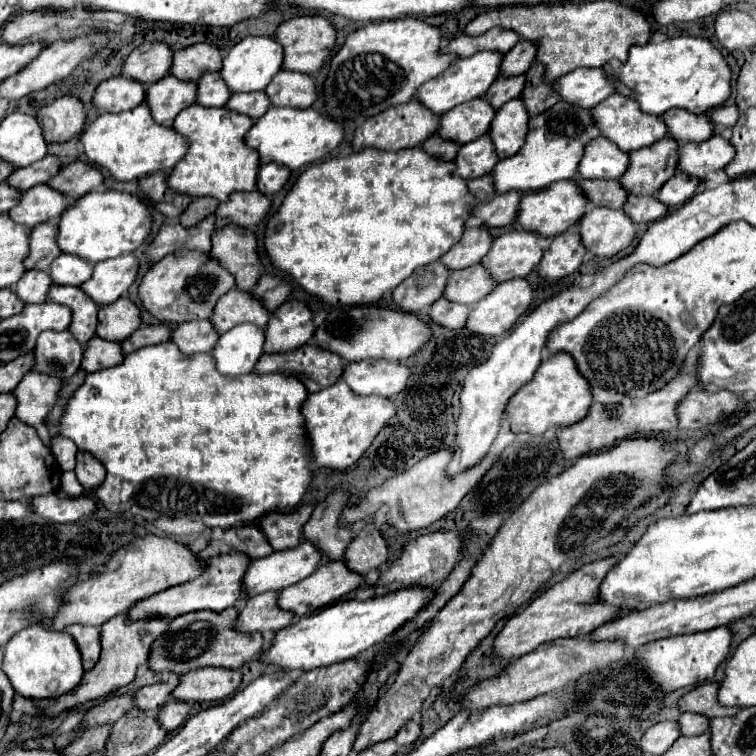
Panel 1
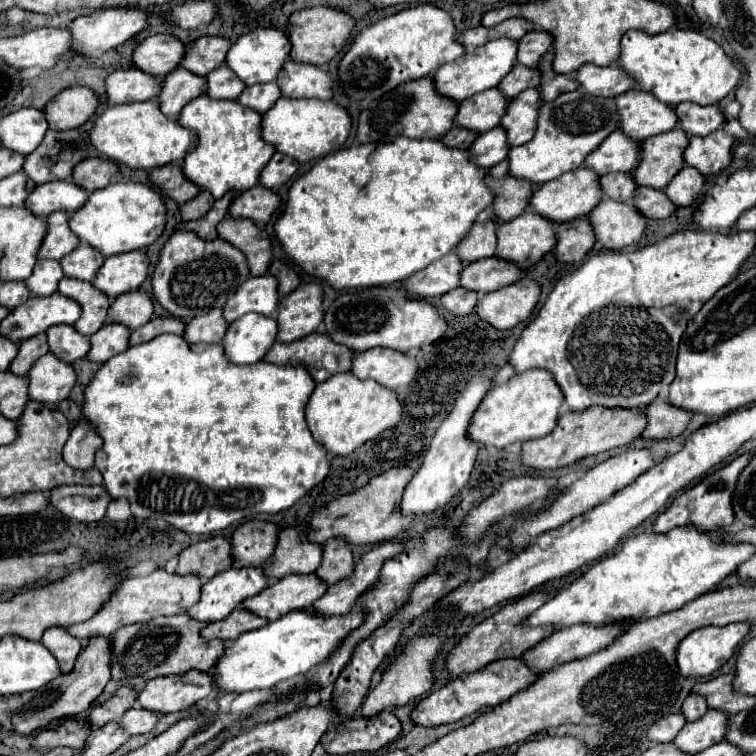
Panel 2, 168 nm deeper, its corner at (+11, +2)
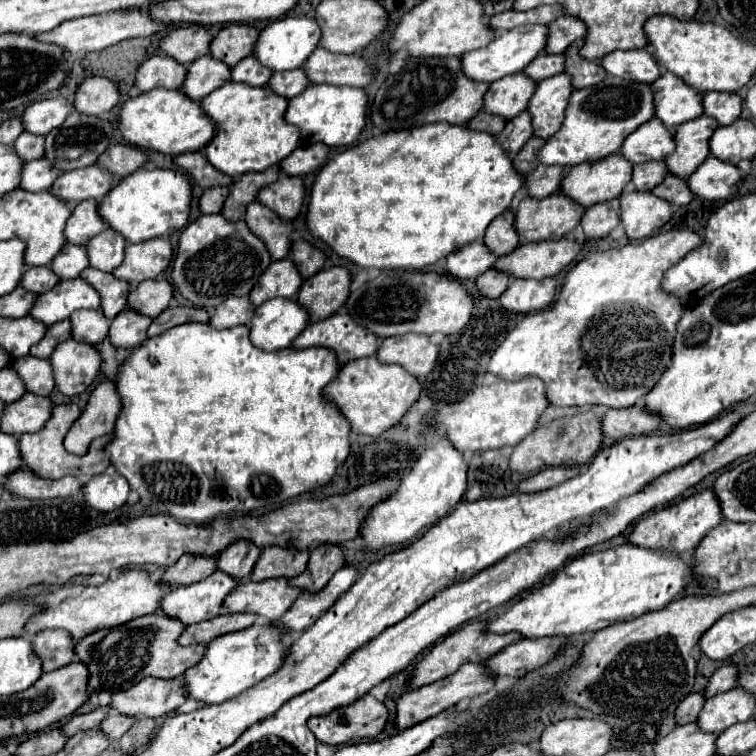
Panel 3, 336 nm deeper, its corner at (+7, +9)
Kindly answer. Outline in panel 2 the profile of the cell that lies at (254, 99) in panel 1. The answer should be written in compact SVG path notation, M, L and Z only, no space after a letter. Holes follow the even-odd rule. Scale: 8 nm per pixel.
M267 82L265 86L249 86L237 100L243 106L257 110L259 114L265 114L279 98L281 98L281 90L277 82Z

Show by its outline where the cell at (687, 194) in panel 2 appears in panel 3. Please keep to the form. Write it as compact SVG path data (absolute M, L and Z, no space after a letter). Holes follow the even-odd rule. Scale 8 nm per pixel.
M705 159L693 175L689 175L687 185L693 195L707 199L707 201L719 201L731 197L741 181L741 171L725 161L719 159Z

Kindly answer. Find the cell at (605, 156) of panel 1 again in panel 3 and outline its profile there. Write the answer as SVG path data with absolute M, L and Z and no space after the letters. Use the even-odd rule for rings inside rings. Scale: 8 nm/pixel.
M653 117L649 119L649 123L643 123L639 131L633 131L629 137L625 137L619 155L623 155L627 161L635 165L663 159L673 149L675 149L673 131L663 127L663 123L657 117Z

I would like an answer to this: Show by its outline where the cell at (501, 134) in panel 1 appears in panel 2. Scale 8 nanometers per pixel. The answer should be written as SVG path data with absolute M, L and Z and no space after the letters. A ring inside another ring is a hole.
M537 88L525 90L509 102L505 118L501 120L501 126L505 126L507 130L509 146L527 144L533 138L537 128L539 108L541 108L541 98Z

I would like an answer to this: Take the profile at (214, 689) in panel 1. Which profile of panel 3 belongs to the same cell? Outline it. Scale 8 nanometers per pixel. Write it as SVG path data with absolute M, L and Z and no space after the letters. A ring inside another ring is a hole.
M141 679L127 691L119 691L113 695L111 707L125 715L145 715L145 717L161 717L175 711L179 705L187 701L185 687L181 687L181 679Z

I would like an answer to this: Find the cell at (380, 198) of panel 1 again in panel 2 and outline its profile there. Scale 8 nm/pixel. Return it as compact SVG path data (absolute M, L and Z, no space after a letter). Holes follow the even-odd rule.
M395 138L393 142L387 144L359 144L359 146L351 146L351 148L341 148L337 152L327 154L325 158L321 158L307 174L303 174L301 178L297 178L289 190L289 200L287 206L283 210L283 214L279 216L279 220L275 222L275 232L277 238L281 242L281 246L285 248L285 252L309 274L321 280L327 280L333 288L355 288L355 286L379 286L379 284L391 284L391 282L401 282L405 278L409 278L411 274L427 268L431 262L443 258L445 254L453 252L459 242L469 234L473 222L477 220L477 216L493 204L493 190L485 186L483 178L485 178L487 170L481 166L475 166L467 154L467 150L461 148L449 148L445 146L441 140L411 140L411 138Z

